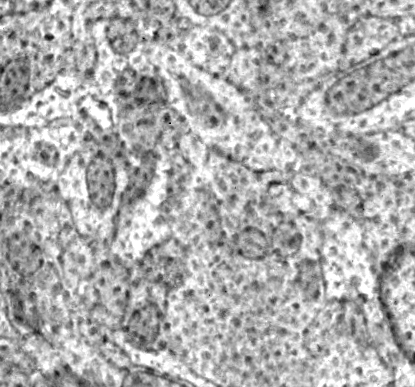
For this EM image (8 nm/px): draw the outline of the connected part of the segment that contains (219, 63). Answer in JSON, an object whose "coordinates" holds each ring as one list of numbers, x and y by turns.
{"coordinates":[[192,25,183,34,180,52,194,65,210,74,223,76,237,48,224,33]]}

